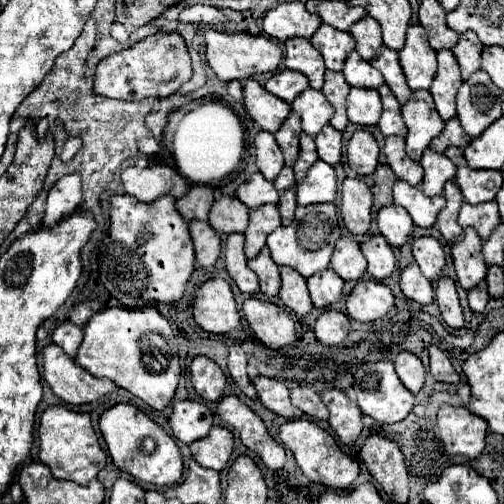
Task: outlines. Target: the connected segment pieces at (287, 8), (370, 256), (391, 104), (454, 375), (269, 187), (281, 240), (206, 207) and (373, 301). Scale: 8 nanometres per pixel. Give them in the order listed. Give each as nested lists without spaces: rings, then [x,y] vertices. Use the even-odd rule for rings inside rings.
[[[303,1],[277,5],[263,19],[263,31],[269,37],[275,37],[279,41],[285,41],[291,37],[309,39],[319,25],[321,25],[321,17],[309,13]]]
[[[373,235],[365,243],[361,243],[361,251],[367,257],[367,273],[377,281],[389,277],[395,269],[395,255],[391,245],[385,241],[383,235]]]
[[[383,85],[377,89],[381,99],[383,99],[383,115],[379,119],[379,129],[385,137],[389,135],[399,135],[405,137],[407,135],[407,127],[403,123],[401,117],[401,105],[397,103],[397,99],[393,99],[393,93],[389,91],[389,85]]]
[[[429,345],[429,361],[431,361],[431,375],[437,381],[459,383],[459,373],[453,369],[449,357],[437,345]]]
[[[253,173],[245,183],[237,187],[237,199],[243,201],[249,209],[255,209],[265,203],[277,203],[279,193],[273,181],[265,179],[261,173]]]
[[[317,203],[297,207],[295,219],[289,227],[277,227],[267,237],[267,247],[271,249],[271,257],[277,265],[289,265],[297,269],[303,277],[311,277],[313,273],[329,269],[329,261],[333,255],[333,247],[341,237],[341,227],[337,219],[337,207],[333,203]]]
[[[193,185],[179,201],[177,211],[187,221],[207,221],[215,201],[215,191],[209,185]]]
[[[359,281],[347,297],[347,313],[351,319],[369,323],[391,311],[395,303],[393,291],[377,281]]]

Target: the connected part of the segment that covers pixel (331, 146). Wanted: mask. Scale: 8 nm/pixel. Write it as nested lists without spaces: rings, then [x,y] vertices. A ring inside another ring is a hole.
[[[325,125],[323,131],[315,137],[319,159],[323,159],[329,165],[337,165],[341,161],[341,133],[333,129],[331,125]]]

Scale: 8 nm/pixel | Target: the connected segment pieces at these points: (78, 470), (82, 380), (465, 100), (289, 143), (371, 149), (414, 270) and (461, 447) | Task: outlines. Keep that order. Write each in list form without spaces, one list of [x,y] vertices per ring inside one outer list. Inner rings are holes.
[[[63,405],[47,407],[39,423],[39,461],[51,467],[53,477],[87,485],[105,467],[107,455],[99,445],[87,413],[75,413]]]
[[[55,343],[47,345],[43,351],[43,377],[53,393],[71,405],[91,403],[117,391],[117,385],[111,379],[93,377]]]
[[[485,71],[473,73],[457,93],[457,117],[463,129],[477,137],[495,119],[503,115],[501,111],[501,89],[489,79]]]
[[[291,111],[283,127],[275,133],[275,139],[285,155],[285,165],[289,167],[293,167],[299,155],[299,135],[301,135],[301,117],[297,117],[297,113]]]
[[[357,131],[347,145],[347,161],[357,175],[371,175],[379,163],[379,145],[369,131]]]
[[[411,263],[409,267],[403,269],[401,291],[407,299],[417,301],[421,305],[429,305],[435,299],[435,291],[433,291],[431,283],[425,279],[425,275],[421,273],[421,269],[417,267],[417,263]]]
[[[443,405],[437,415],[439,439],[449,455],[465,455],[477,459],[485,447],[487,423],[467,407]]]

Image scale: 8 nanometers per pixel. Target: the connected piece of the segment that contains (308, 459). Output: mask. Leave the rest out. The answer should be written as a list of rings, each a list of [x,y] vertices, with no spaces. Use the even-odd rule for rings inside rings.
[[[295,419],[295,421],[287,421],[281,425],[279,429],[279,439],[285,447],[289,447],[295,455],[297,465],[301,467],[301,471],[305,473],[307,479],[321,483],[325,487],[333,487],[333,489],[349,489],[355,479],[359,477],[359,465],[353,457],[349,457],[347,453],[343,453],[337,445],[337,441],[321,427],[317,427],[315,423],[307,421],[307,419]]]

